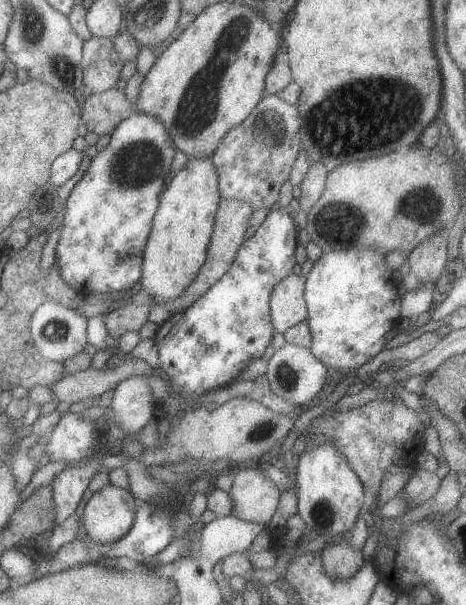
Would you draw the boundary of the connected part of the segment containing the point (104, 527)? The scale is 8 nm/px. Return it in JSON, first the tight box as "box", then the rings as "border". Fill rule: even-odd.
{"box":[80,485,135,543],"border":[[[107,485],[95,492],[80,508],[87,535],[95,543],[118,542],[133,527],[135,497],[131,490]]]}

